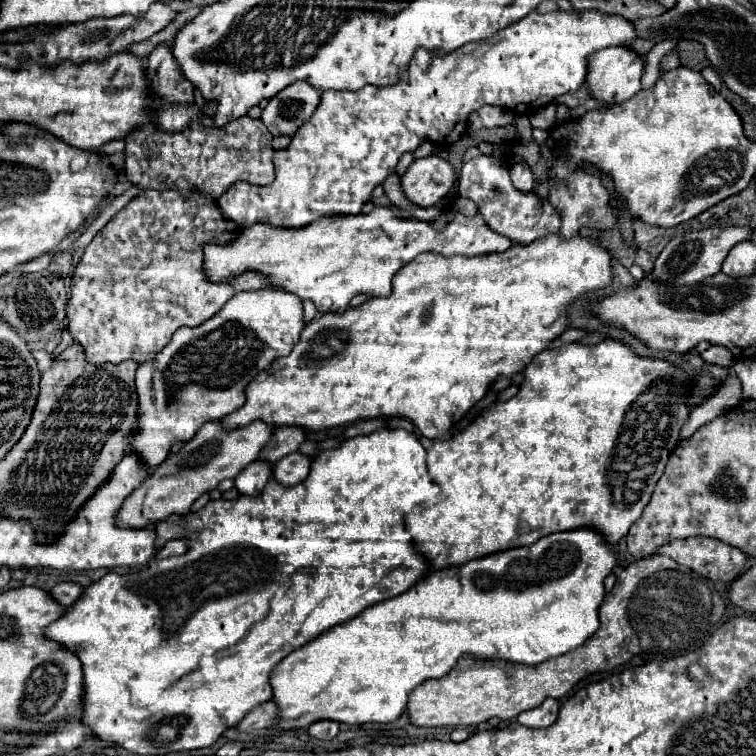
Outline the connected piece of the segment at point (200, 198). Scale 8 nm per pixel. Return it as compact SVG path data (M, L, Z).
M146 190L130 200L90 242L80 264L72 276L72 296L66 306L68 330L76 344L84 348L88 362L120 364L122 360L146 362L154 358L170 340L172 334L182 326L198 326L212 318L222 304L228 302L238 290L274 288L266 276L246 272L242 278L230 284L210 284L202 272L202 244L226 244L238 236L238 226L224 216L210 196L190 192L188 200L176 190Z

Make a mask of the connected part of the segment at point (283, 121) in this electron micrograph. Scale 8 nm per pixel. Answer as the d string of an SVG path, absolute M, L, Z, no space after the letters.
M294 82L288 88L284 88L282 92L278 92L278 96L268 100L268 106L262 110L262 122L266 124L266 128L270 130L270 134L274 136L294 136L294 132L310 118L310 114L316 110L320 102L320 90L312 88L306 82Z

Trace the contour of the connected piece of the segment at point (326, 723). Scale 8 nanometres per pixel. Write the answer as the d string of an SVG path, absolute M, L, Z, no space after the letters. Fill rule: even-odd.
M320 720L318 724L312 724L308 728L308 734L318 740L332 740L338 736L338 732L340 732L340 724L332 720Z

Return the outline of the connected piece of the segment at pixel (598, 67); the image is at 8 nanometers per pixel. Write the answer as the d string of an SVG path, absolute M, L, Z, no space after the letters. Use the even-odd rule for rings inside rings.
M622 46L602 48L598 52L592 52L588 58L588 74L586 74L586 86L590 90L590 96L602 104L622 104L630 100L640 90L640 76L644 70L642 56L636 52L630 52Z

